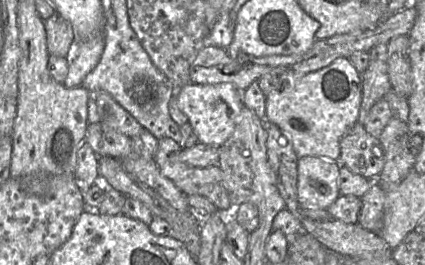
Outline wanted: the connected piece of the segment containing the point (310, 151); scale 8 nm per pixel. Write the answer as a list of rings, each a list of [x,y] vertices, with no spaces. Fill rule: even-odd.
[[[346,57],[306,74],[281,73],[279,87],[266,96],[265,121],[288,134],[296,156],[339,161],[341,139],[358,122],[362,76]]]

